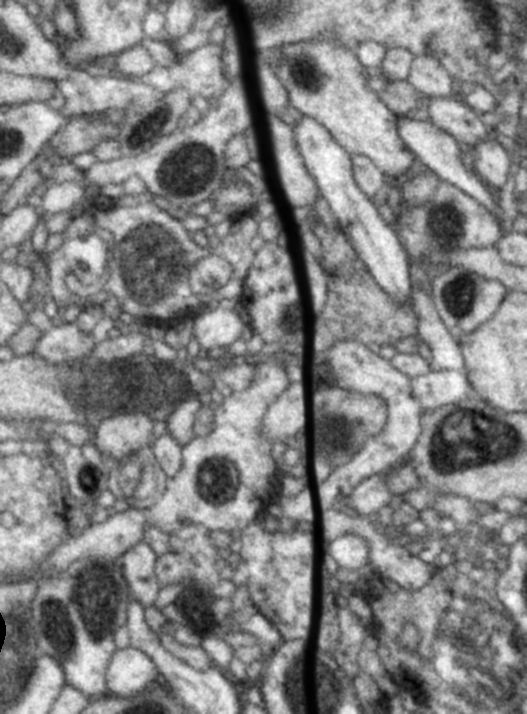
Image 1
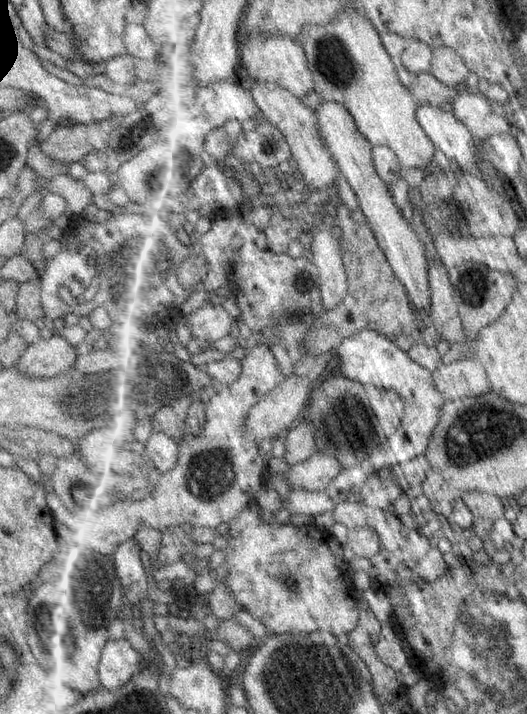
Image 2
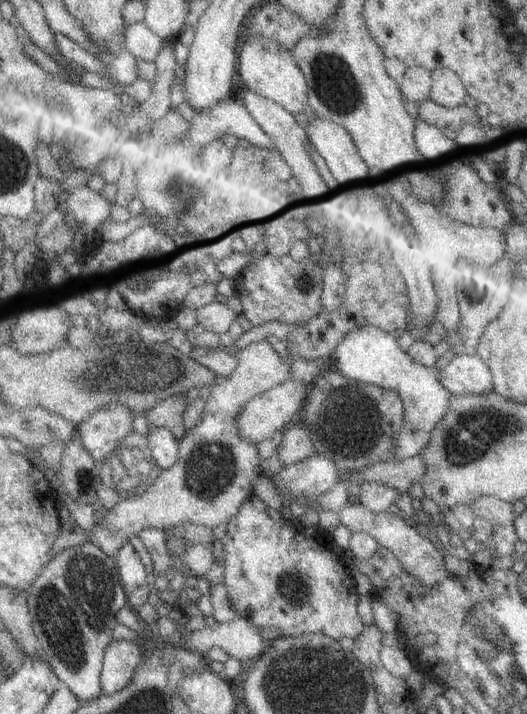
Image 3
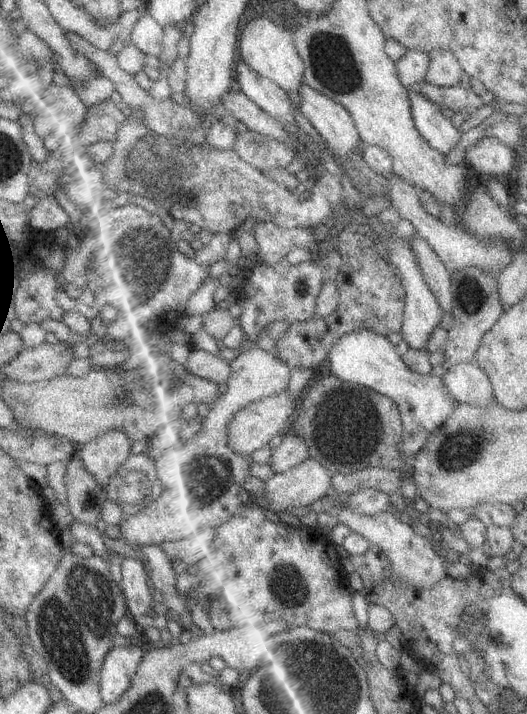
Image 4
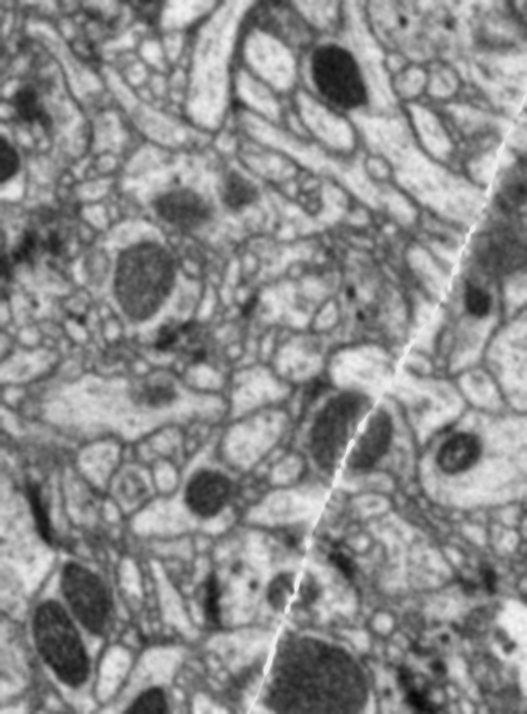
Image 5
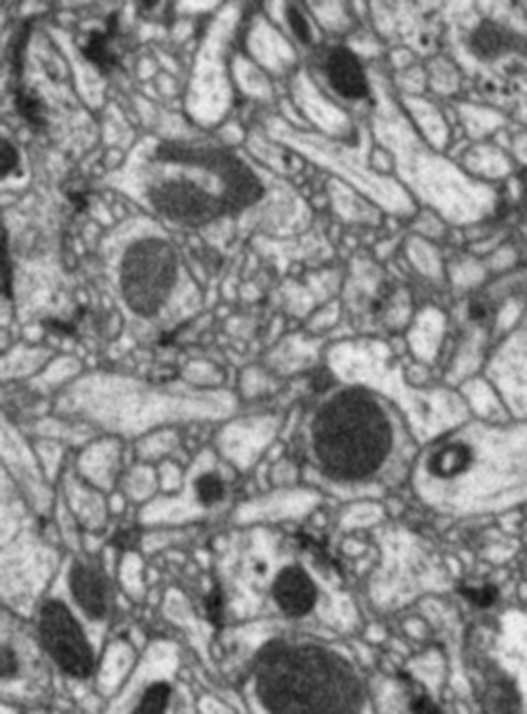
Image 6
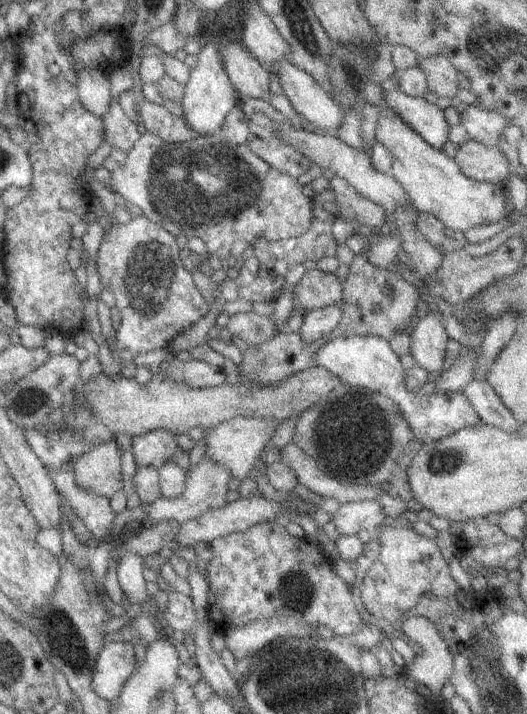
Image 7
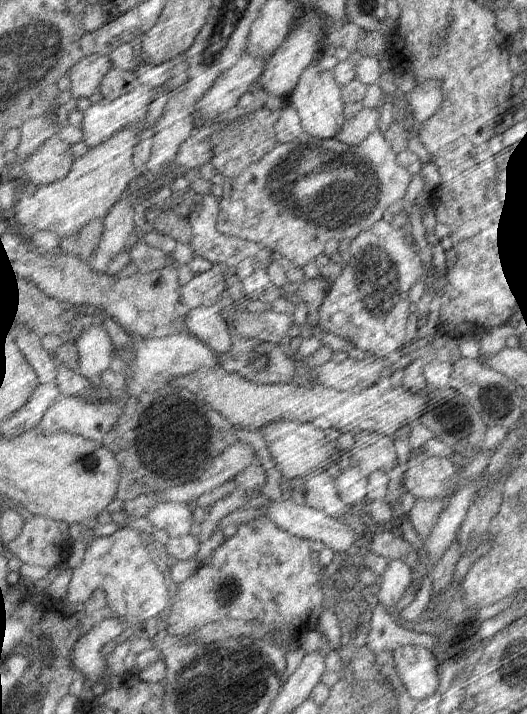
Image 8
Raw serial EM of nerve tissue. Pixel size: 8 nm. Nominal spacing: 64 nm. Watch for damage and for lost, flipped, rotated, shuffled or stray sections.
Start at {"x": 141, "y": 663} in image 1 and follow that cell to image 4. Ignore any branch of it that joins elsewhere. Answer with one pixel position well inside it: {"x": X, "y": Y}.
{"x": 121, "y": 664}

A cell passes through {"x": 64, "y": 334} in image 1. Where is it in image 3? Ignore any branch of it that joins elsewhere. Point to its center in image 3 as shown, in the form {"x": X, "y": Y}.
{"x": 44, "y": 329}

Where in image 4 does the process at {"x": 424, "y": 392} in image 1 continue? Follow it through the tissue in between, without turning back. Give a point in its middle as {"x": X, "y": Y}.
{"x": 468, "y": 384}

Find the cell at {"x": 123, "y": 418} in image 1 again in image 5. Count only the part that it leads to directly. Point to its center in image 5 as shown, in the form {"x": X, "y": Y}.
{"x": 99, "y": 459}

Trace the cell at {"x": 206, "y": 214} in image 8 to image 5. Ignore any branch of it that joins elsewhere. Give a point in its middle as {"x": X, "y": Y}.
{"x": 275, "y": 258}

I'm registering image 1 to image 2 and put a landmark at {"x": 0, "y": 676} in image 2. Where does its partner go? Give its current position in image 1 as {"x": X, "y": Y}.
{"x": 5, "y": 667}

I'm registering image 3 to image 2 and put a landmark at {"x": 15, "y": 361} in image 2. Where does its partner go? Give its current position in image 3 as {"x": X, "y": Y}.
{"x": 12, "y": 327}

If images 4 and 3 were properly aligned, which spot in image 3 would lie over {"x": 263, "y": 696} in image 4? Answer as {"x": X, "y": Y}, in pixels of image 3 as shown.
{"x": 264, "y": 689}

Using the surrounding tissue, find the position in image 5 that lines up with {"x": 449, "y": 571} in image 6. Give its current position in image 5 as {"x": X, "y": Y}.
{"x": 451, "y": 565}

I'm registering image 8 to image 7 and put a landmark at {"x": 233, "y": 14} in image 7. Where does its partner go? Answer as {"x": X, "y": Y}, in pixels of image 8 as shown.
{"x": 293, "y": 14}

